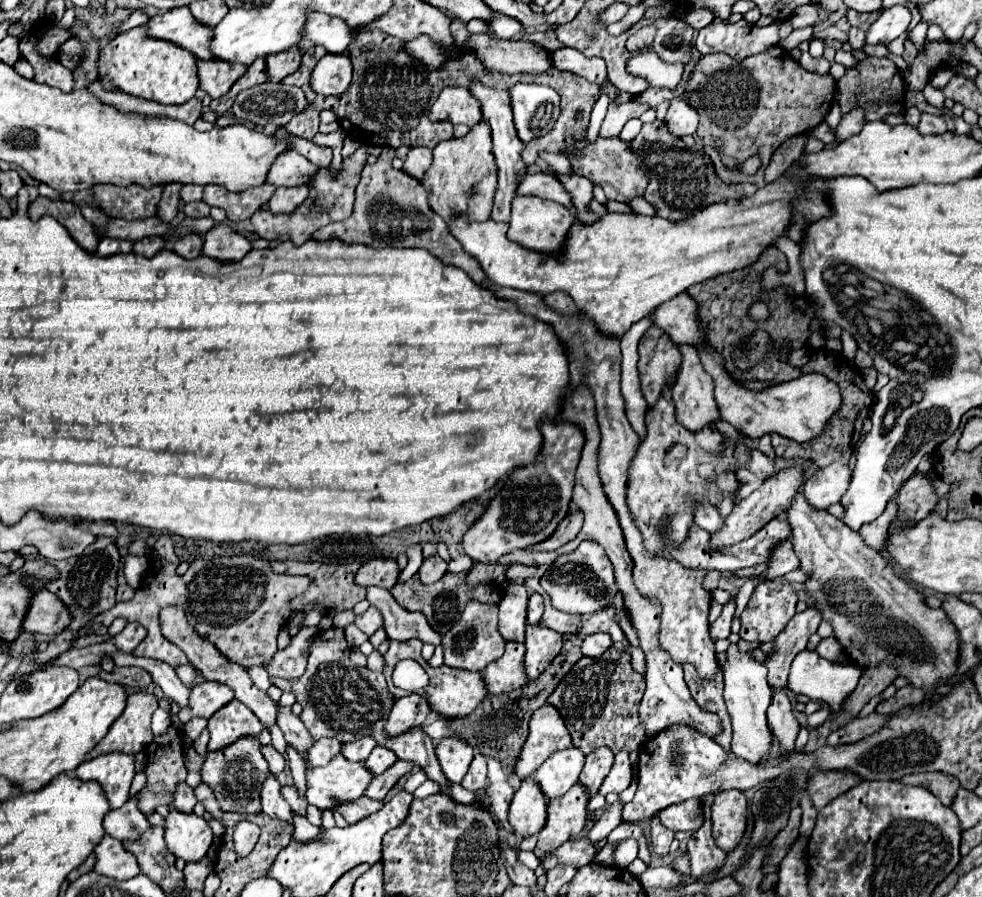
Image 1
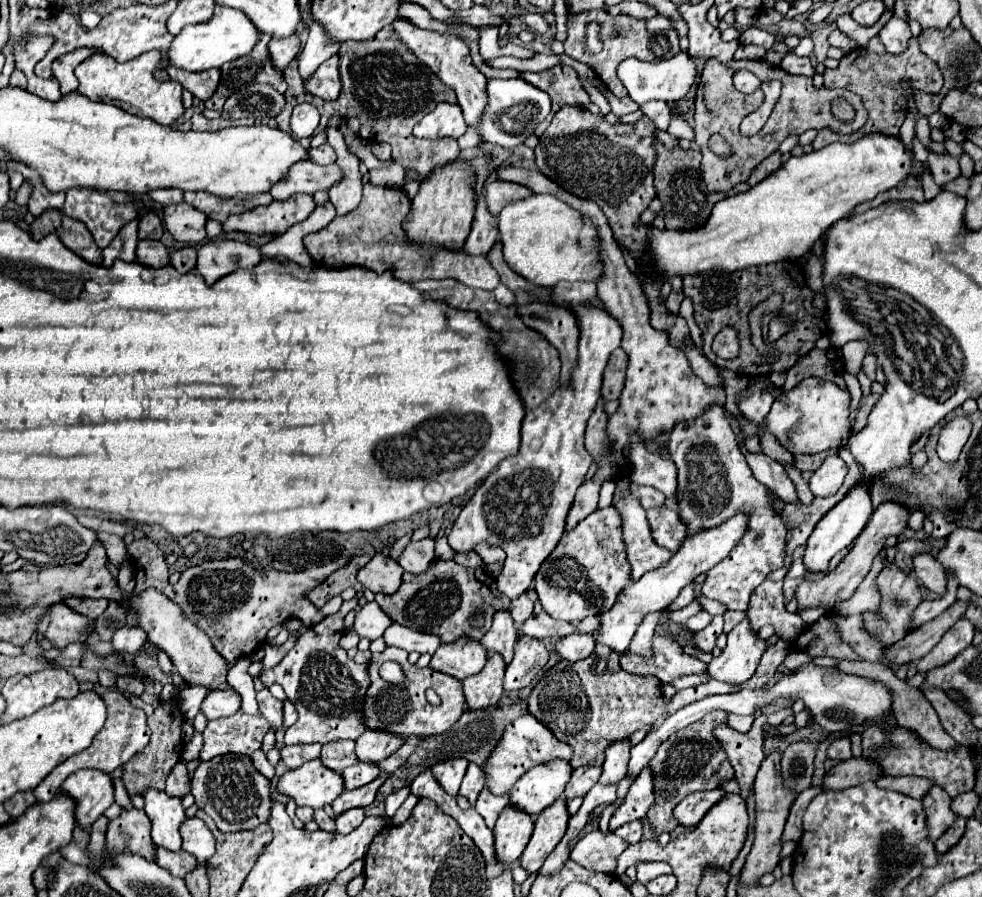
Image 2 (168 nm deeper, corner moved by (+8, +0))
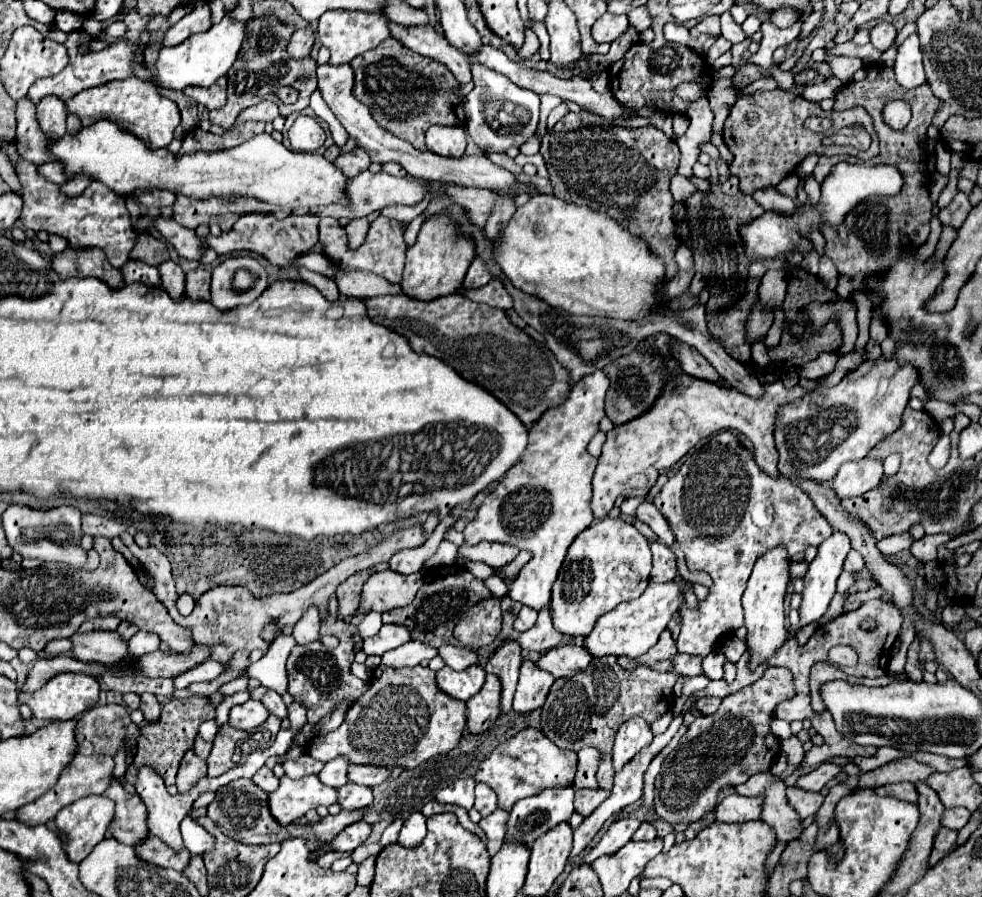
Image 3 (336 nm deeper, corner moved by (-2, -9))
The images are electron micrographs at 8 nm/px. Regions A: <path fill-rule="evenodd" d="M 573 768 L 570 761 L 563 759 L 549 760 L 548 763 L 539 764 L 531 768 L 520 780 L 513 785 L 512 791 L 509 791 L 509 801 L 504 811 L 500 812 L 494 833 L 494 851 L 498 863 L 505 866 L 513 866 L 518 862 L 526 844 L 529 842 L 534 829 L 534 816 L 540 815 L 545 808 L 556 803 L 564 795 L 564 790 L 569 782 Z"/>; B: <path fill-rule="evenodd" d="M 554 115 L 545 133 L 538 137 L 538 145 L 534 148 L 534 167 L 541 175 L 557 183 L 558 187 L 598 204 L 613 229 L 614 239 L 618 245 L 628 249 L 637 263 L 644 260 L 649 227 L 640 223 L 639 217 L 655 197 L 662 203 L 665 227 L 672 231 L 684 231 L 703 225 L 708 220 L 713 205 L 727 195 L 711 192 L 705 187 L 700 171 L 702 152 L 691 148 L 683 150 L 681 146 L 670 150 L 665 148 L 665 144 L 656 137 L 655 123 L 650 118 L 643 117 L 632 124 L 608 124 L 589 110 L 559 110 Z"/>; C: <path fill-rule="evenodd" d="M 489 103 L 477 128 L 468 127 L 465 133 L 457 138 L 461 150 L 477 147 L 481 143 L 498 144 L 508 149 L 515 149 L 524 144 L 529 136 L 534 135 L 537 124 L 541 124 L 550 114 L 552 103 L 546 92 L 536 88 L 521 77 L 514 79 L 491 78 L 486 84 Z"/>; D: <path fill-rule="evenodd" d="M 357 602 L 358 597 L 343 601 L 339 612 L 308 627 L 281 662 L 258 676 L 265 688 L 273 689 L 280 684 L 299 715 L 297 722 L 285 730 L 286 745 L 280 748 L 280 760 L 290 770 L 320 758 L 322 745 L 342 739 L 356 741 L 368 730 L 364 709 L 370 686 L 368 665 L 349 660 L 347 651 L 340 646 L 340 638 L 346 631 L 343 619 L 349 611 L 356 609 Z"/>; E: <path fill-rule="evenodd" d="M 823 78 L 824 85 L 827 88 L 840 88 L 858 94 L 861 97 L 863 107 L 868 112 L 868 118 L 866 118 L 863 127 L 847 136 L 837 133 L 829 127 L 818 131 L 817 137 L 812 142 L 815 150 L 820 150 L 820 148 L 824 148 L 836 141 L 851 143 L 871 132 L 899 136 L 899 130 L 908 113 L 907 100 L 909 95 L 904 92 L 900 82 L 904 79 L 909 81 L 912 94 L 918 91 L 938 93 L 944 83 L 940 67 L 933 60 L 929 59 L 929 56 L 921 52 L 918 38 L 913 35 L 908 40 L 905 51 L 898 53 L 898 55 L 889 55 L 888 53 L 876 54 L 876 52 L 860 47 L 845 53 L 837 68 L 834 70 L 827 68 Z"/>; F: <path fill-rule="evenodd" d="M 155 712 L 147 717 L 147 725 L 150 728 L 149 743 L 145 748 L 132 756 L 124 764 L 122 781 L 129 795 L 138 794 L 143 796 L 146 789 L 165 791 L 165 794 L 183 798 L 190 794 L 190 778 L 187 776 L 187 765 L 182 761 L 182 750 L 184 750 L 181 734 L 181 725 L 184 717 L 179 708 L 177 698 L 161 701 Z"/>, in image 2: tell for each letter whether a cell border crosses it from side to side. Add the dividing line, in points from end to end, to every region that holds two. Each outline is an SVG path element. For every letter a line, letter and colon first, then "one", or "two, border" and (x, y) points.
A: two, border (509, 803), (526, 811), (533, 817)
B: two, border (655, 136), (652, 141), (655, 152), (652, 172), (656, 196)
C: one
D: two, border (322, 744), (311, 742), (286, 745)
E: one
F: two, border (181, 761), (166, 775), (164, 790)

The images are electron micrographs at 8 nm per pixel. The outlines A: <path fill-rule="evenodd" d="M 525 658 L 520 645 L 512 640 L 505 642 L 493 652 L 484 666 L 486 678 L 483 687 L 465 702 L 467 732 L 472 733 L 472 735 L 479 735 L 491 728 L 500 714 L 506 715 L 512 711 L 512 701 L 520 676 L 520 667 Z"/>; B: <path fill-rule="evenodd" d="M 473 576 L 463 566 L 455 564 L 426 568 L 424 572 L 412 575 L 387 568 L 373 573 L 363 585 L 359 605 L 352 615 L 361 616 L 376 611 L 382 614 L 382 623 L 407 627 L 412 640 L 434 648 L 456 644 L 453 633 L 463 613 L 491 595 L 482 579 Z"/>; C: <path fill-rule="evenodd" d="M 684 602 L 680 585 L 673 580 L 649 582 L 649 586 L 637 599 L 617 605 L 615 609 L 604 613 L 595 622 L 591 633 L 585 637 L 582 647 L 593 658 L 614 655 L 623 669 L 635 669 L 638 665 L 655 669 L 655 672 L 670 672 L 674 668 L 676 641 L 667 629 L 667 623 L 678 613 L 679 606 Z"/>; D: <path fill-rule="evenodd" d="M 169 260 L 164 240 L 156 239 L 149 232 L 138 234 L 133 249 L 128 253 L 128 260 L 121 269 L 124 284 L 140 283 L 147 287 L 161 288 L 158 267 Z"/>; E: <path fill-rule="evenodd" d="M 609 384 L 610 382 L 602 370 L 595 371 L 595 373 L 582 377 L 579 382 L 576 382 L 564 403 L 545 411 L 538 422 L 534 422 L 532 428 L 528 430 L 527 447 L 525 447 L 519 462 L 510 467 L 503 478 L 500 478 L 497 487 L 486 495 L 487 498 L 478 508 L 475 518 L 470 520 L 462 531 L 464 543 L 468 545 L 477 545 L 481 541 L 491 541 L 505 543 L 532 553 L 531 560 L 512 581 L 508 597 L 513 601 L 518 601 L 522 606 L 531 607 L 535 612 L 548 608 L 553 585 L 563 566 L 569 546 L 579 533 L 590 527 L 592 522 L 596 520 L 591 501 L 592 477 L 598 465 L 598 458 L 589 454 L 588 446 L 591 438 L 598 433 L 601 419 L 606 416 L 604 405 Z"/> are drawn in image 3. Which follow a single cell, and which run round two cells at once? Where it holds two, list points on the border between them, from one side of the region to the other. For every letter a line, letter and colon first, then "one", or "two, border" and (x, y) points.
A: two, border (486, 674), (493, 674), (500, 683), (499, 710), (501, 713)
B: two, border (424, 572), (422, 584), (412, 601), (404, 606), (391, 608), (382, 614)
C: two, border (665, 627), (654, 643), (644, 652), (633, 657), (625, 655), (617, 657)
D: two, border (128, 260), (141, 259), (157, 267)
E: one

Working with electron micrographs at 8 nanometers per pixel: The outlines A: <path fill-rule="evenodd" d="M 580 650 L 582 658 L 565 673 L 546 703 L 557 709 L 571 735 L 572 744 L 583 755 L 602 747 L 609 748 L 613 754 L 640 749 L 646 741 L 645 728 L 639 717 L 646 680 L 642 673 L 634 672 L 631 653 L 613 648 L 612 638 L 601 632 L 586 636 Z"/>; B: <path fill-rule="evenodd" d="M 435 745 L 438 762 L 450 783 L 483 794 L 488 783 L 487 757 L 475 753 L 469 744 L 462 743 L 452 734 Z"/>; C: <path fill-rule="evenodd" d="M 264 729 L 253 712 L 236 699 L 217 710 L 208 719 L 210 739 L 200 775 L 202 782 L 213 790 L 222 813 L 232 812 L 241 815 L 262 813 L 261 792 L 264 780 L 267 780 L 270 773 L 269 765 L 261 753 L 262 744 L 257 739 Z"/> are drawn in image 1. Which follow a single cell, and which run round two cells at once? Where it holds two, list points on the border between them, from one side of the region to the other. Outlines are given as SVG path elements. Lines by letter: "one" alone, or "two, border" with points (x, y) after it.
A: two, border (611, 647), (598, 657), (582, 657)
B: two, border (476, 753), (468, 769), (460, 785)
C: two, border (256, 738), (253, 736), (239, 738), (226, 747), (208, 752)

